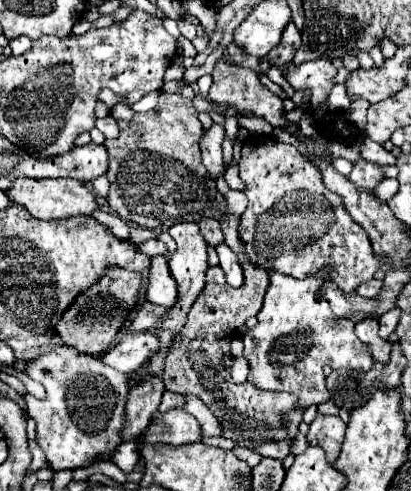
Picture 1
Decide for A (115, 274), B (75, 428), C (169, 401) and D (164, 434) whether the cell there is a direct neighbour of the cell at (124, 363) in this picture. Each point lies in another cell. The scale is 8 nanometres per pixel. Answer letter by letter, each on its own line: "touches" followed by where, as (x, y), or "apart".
A: touches (111, 346)
B: touches (111, 366)
C: apart
D: apart

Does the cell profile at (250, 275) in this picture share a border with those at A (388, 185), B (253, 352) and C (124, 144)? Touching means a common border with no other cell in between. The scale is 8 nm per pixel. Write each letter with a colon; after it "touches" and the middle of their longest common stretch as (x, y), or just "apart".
A: apart
B: touches (283, 414)
C: touches (225, 199)

